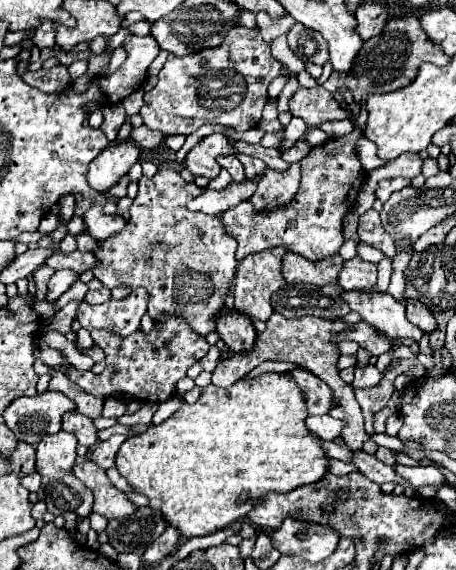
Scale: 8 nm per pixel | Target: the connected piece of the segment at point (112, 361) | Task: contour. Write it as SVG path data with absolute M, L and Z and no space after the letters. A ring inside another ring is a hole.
M167 316L163 326L153 328L149 336L145 336L141 330L135 334L129 334L125 338L117 336L109 330L93 330L91 336L99 348L105 352L105 370L101 374L75 370L71 366L65 366L65 374L69 380L73 380L79 388L85 392L107 398L115 392L127 394L129 398L143 400L143 402L165 402L171 396L175 396L175 384L187 374L187 368L199 362L207 352L209 344L205 336L199 336L197 332L183 322L179 316Z

